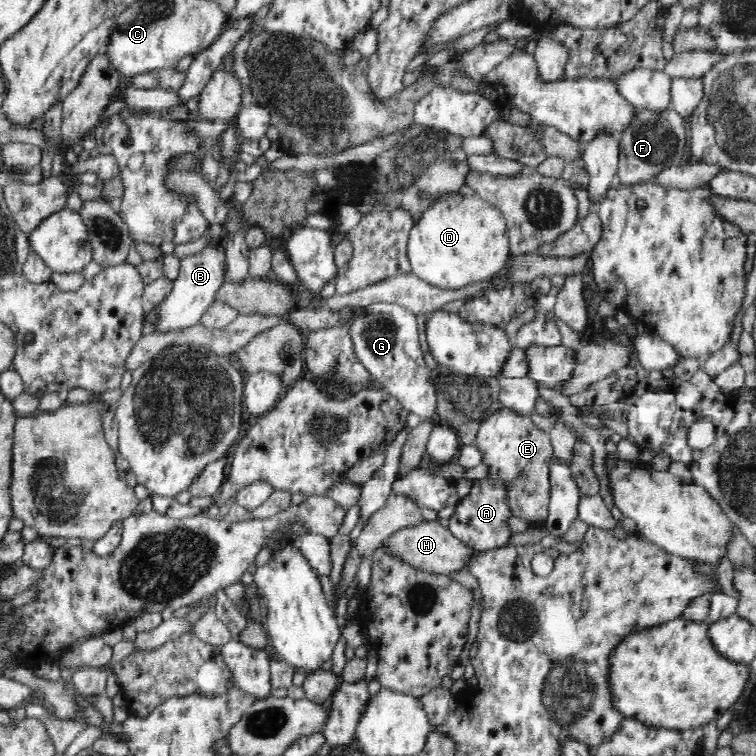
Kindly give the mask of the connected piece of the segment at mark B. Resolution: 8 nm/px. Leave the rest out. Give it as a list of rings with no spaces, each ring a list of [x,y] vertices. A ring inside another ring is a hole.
[[[222,240],[204,248],[202,252],[186,256],[180,261],[179,274],[173,281],[174,286],[169,296],[160,304],[160,322],[154,326],[156,331],[180,330],[184,327],[200,324],[202,315],[215,302],[218,290],[227,281],[226,246]]]

